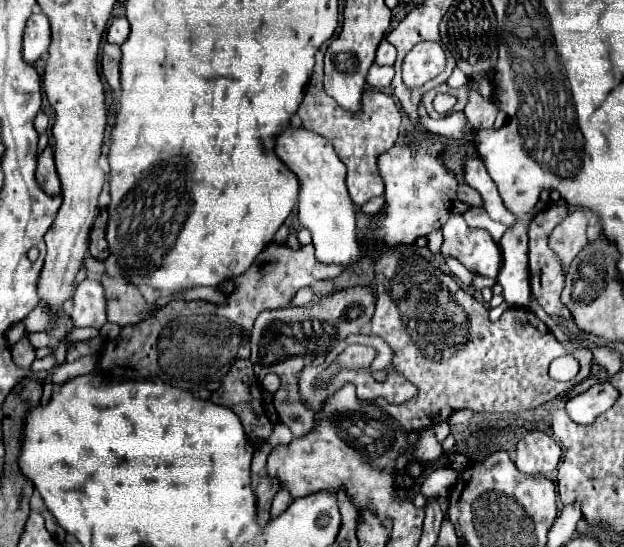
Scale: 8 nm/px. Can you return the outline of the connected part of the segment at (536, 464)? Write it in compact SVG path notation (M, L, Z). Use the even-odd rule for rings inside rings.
M532 430L522 436L516 446L516 468L524 474L550 474L560 460L560 446L542 430Z

